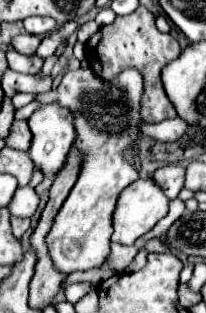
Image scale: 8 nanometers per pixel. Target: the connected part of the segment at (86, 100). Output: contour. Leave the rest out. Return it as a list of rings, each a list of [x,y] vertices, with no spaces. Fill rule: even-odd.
[[[77,68],[63,76],[57,90],[37,96],[43,104],[59,104],[71,110],[73,126],[77,130],[75,148],[81,156],[79,178],[47,236],[53,264],[57,264],[57,270],[63,274],[101,266],[109,254],[109,238],[113,234],[111,218],[117,198],[121,190],[139,178],[129,162],[129,152],[141,138],[141,94],[143,78],[135,68],[119,72],[109,82],[97,76],[91,68]]]

